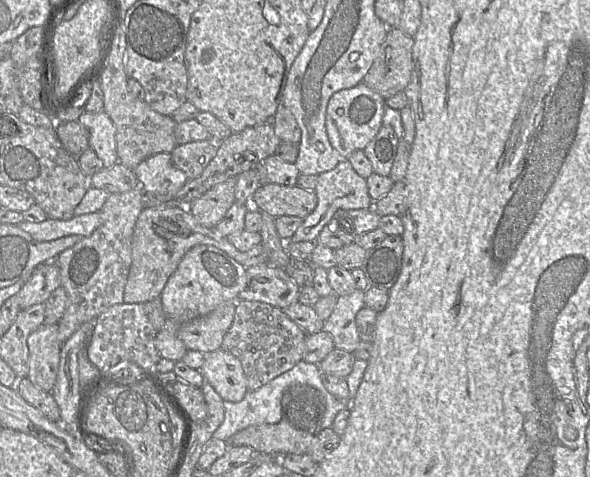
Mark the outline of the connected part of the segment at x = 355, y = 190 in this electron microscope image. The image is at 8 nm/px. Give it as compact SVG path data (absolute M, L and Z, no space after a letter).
M340 159L339 163L330 171L318 176L315 194L318 202L316 208L305 218L290 242L313 241L315 242L324 226L332 219L337 210L369 209L373 207L373 201L369 196L367 181L361 177L347 159Z

